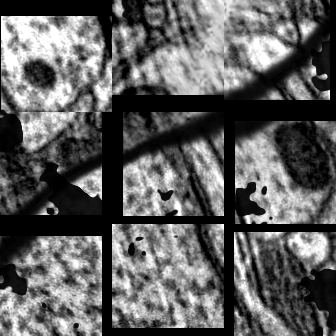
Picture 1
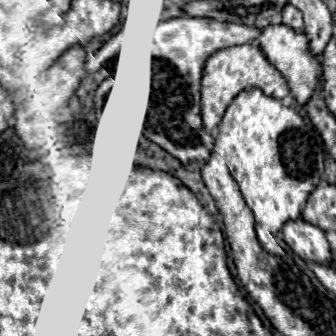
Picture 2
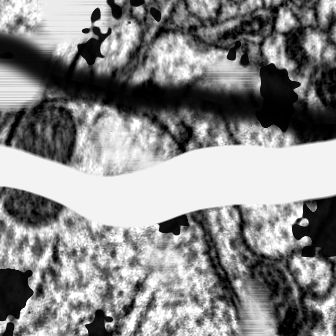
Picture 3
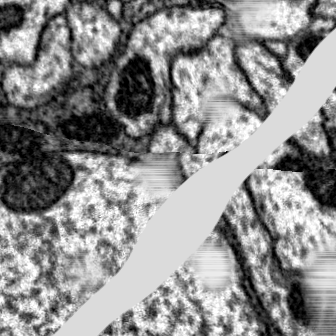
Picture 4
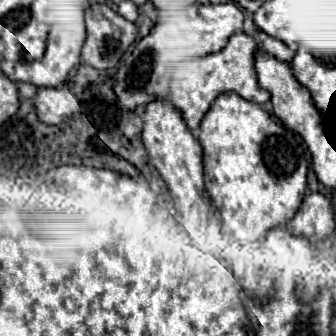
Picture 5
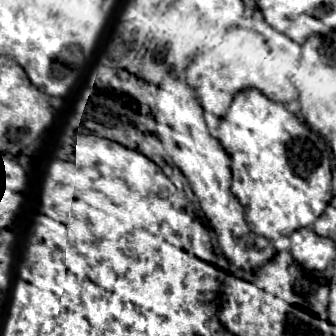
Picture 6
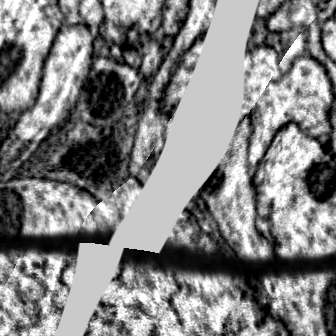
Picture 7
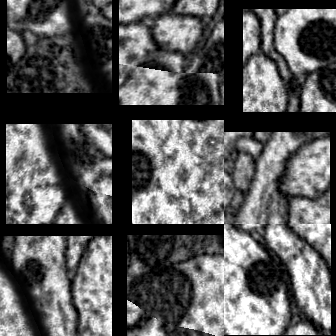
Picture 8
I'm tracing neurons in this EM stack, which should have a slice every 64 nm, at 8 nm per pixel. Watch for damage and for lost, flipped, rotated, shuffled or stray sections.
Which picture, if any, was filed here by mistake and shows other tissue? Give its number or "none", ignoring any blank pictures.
none

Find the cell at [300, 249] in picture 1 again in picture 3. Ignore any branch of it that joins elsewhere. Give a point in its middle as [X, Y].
[314, 275]

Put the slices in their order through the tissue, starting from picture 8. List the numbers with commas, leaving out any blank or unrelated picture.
8, 7, 6, 5, 4, 3, 2, 1

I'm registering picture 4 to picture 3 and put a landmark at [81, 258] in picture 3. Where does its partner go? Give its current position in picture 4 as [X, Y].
[78, 233]

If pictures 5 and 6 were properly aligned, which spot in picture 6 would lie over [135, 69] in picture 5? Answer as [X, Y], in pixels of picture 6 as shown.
[145, 64]

